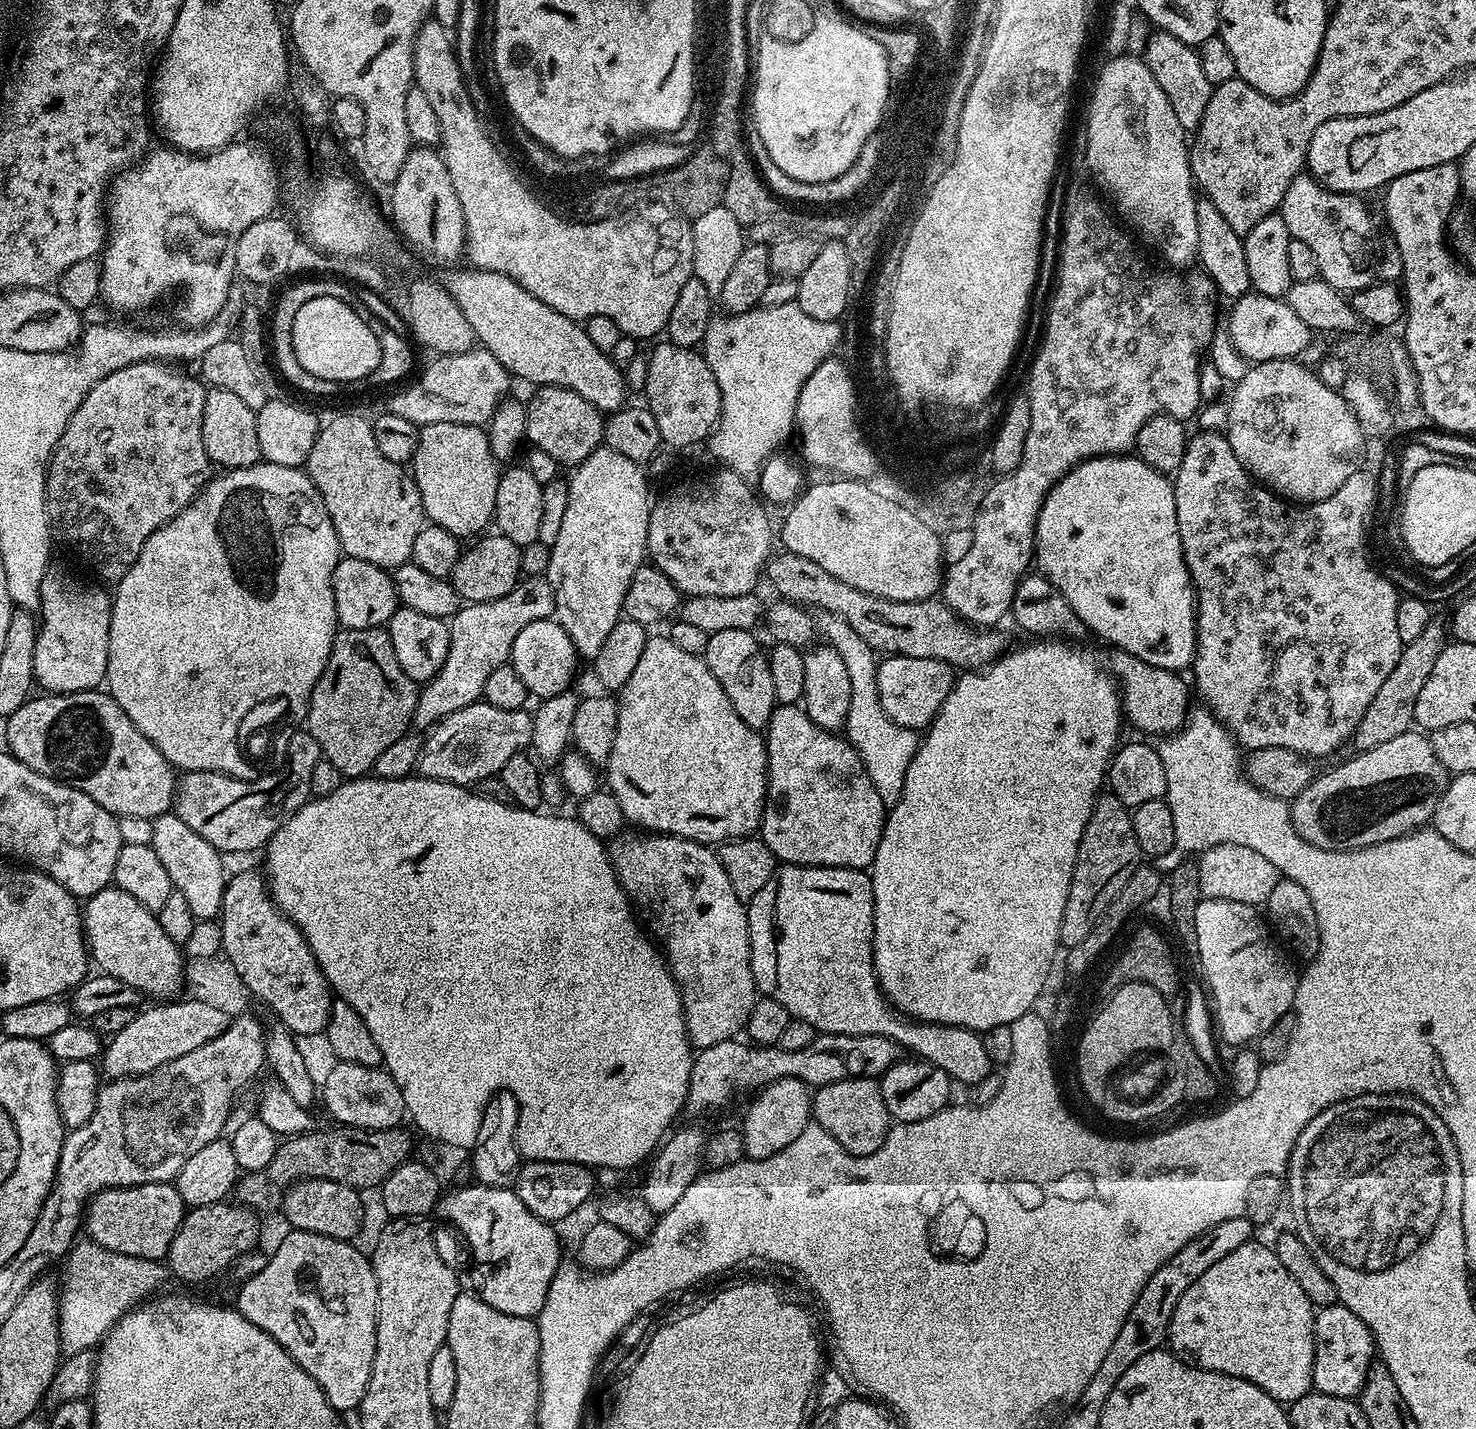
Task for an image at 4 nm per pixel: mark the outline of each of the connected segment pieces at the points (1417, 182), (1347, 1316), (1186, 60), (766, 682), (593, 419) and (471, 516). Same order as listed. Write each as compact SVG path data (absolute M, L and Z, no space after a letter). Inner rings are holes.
M1455 163L1426 166L1426 170L1402 174L1387 184L1382 192L1384 216L1388 219L1388 228L1392 231L1394 246L1398 252L1403 250L1406 244L1422 246L1424 242L1434 240L1434 230L1438 228L1438 224L1443 224L1438 214L1442 208L1442 198L1455 201L1459 187L1460 174Z
M1337 1302L1316 1312L1314 1338L1316 1349L1312 1367L1313 1389L1347 1400L1359 1397L1364 1382L1368 1379L1368 1370L1377 1355L1376 1341L1366 1322L1362 1322L1362 1318L1355 1316L1345 1304Z
M1156 30L1153 33L1142 51L1142 59L1150 74L1154 74L1158 86L1162 86L1162 94L1166 94L1170 106L1174 106L1178 122L1186 130L1195 130L1202 122L1202 114L1206 114L1206 102L1210 100L1214 85L1206 82L1206 74L1202 74L1200 53L1193 45L1183 44L1169 32Z
M718 630L713 632L708 637L706 654L702 659L714 674L714 678L718 678L722 690L726 690L726 698L730 698L730 706L734 706L734 710L738 710L738 718L742 718L742 722L746 722L746 726L764 730L767 729L770 718L778 705L774 694L774 677L770 675L768 657L765 649L760 649L760 644L754 637L752 632L746 630Z
M546 384L535 389L536 397L527 401L527 443L532 448L546 451L560 466L577 466L592 451L604 444L604 421L600 409L586 402L574 390L557 384Z
M434 422L423 425L420 428L416 453L412 455L410 461L410 471L420 491L424 515L431 523L450 530L450 534L458 538L472 535L475 537L487 529L484 528L487 524L489 527L493 523L502 468L490 450L488 433L481 425L458 422Z

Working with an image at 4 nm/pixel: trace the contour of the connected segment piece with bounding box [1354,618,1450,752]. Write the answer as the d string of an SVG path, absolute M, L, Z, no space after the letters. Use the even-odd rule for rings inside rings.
M1434 618L1422 630L1422 635L1414 638L1414 642L1403 645L1400 649L1398 663L1390 670L1390 678L1378 686L1378 694L1366 708L1366 714L1360 719L1354 737L1355 747L1361 752L1374 746L1382 746L1382 742L1390 742L1390 738L1398 738L1398 734L1409 731L1413 727L1416 715L1414 706L1418 702L1418 694L1422 694L1422 686L1426 686L1426 678L1430 678L1430 670L1434 670L1434 662L1438 662L1438 654L1444 649L1450 632L1440 618Z

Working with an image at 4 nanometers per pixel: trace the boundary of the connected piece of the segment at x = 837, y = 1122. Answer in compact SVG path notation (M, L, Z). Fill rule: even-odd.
M849 1076L842 1082L821 1084L812 1098L812 1120L833 1136L851 1156L874 1154L886 1142L890 1117L882 1098L880 1081L867 1076Z

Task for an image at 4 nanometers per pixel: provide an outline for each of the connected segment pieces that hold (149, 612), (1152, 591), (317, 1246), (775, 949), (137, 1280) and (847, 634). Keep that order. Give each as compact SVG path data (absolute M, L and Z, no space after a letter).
M261 462L245 468L230 468L219 474L221 476L213 475L171 521L146 538L134 566L130 566L130 570L115 585L108 639L106 691L115 698L118 706L122 706L140 733L154 742L156 749L166 757L173 769L220 772L235 780L250 780L254 773L244 768L240 755L236 753L236 720L244 716L244 708L248 708L248 704L256 704L256 700L264 700L264 696L273 696L276 692L294 694L296 713L305 714L314 686L326 670L326 662L338 631L332 579L342 553L338 534L330 522L330 514L322 502L320 491L303 467L291 468Z
M1117 454L1115 456L1093 456L1091 460L1071 468L1052 489L1040 507L1036 523L1036 547L1034 560L1039 571L1047 576L1049 582L1057 588L1070 602L1072 613L1078 617L1089 633L1101 636L1113 649L1134 654L1134 658L1142 658L1142 662L1150 662L1150 666L1158 666L1162 670L1179 673L1187 669L1196 655L1196 589L1192 587L1192 579L1184 561L1182 538L1178 534L1178 514L1174 506L1173 481L1163 472L1151 468L1135 454Z
M293 1230L278 1251L269 1255L265 1264L245 1282L234 1301L235 1307L254 1326L266 1330L291 1354L294 1362L322 1386L322 1394L337 1412L359 1409L372 1377L376 1349L376 1303L378 1286L371 1259L355 1248L355 1243L335 1240L313 1232Z
M781 863L776 873L754 894L752 900L747 901L748 910L748 937L752 947L752 973L756 983L757 993L761 997L778 1002L788 1011L789 1017L802 1022L810 1022L820 1034L846 1034L847 1036L885 1036L901 1044L913 1057L925 1060L927 1064L938 1066L938 1070L945 1072L957 1085L967 1086L974 1082L982 1082L988 1073L993 1071L994 1065L990 1054L986 1054L984 1037L981 1033L973 1032L970 1028L959 1028L956 1024L925 1024L913 1022L897 1012L888 1003L884 991L876 980L876 971L872 961L872 939L874 938L874 894L872 893L872 877L867 871L859 868L810 868L807 864Z
M77 1243L63 1261L60 1351L65 1357L95 1349L130 1309L163 1289L164 1272L166 1276L165 1265L159 1260L118 1254L98 1243L87 1243Z
M830 612L819 613L818 628L826 643L834 650L838 650L850 678L850 710L846 714L846 722L843 727L846 739L849 744L854 746L854 750L862 758L866 774L870 778L870 782L874 782L874 790L878 790L878 798L882 798L885 809L891 810L904 793L906 770L910 770L910 762L915 758L918 747L917 733L906 726L898 726L886 714L886 710L882 710L882 702L878 698L878 682L876 681L878 656L874 649L868 645L866 638L861 638L846 621L840 620Z

